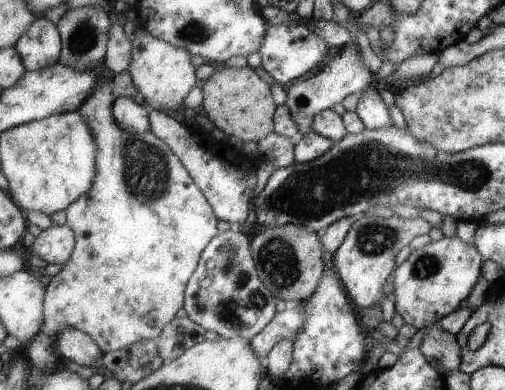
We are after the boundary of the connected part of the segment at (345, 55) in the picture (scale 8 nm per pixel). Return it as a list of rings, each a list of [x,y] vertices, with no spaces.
[[[348,41],[341,47],[334,48],[330,53],[327,64],[323,66],[318,74],[292,85],[286,92],[286,105],[290,108],[293,118],[299,125],[298,133],[291,139],[297,143],[307,135],[314,134],[313,121],[316,120],[319,113],[342,103],[350,94],[360,93],[362,90],[374,85],[375,79],[376,73],[366,65],[362,47],[358,42]]]

